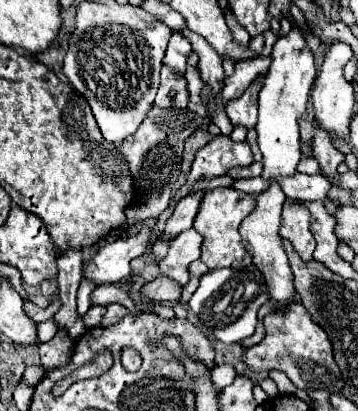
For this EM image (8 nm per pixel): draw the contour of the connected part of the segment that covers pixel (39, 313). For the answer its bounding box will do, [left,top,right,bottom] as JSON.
[25,288,61,323]

